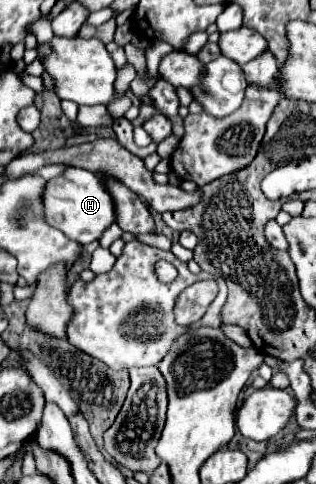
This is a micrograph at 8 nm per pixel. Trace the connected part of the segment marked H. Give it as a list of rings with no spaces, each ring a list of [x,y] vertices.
[[[71,166],[65,170],[63,176],[49,180],[43,202],[47,222],[83,246],[99,240],[101,234],[115,222],[115,206],[105,180],[83,168]]]

